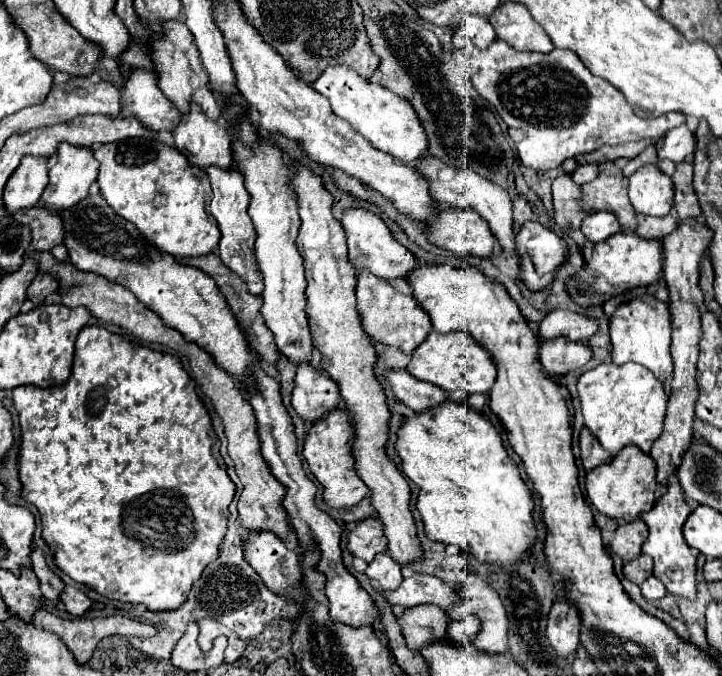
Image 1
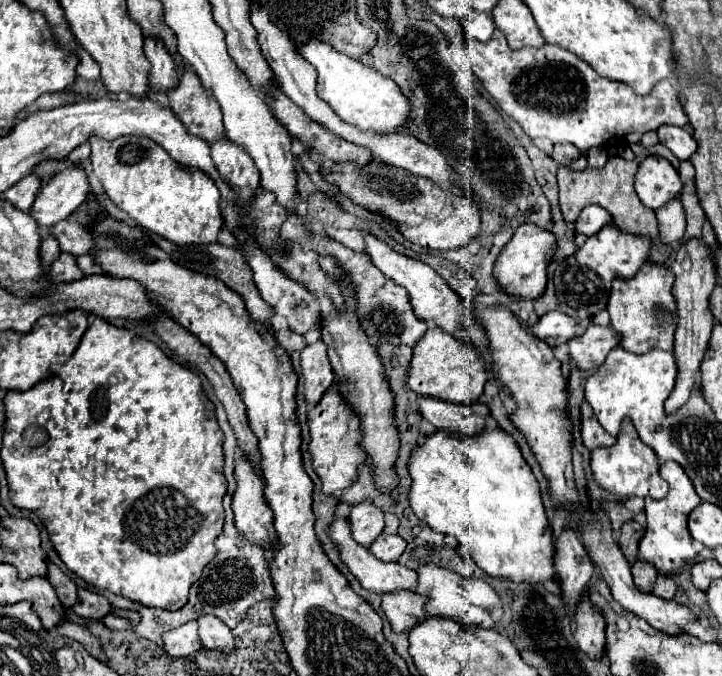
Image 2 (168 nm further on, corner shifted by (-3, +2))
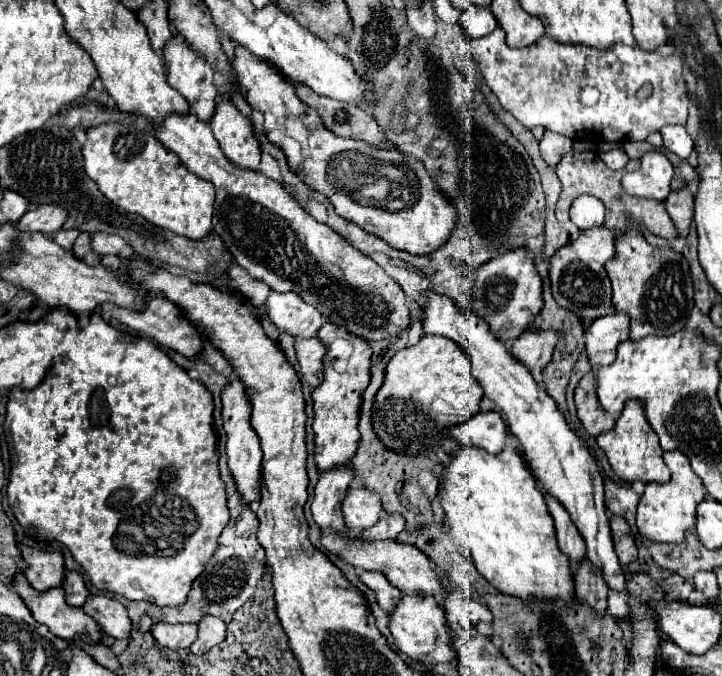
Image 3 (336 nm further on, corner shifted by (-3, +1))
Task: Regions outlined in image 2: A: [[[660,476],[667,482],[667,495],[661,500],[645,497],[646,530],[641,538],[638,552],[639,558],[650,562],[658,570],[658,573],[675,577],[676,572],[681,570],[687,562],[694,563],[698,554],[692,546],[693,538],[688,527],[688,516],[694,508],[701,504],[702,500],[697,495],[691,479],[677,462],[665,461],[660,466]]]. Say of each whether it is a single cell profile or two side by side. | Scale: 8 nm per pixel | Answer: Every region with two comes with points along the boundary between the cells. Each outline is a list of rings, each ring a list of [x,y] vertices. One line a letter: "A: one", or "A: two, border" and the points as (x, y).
A: one

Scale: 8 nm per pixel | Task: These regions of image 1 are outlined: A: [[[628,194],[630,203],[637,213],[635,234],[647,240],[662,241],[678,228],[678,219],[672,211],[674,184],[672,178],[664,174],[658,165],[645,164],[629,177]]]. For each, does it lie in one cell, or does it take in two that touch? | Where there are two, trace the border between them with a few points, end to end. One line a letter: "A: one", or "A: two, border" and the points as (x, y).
A: two, border (672, 212), (663, 216), (637, 214)

